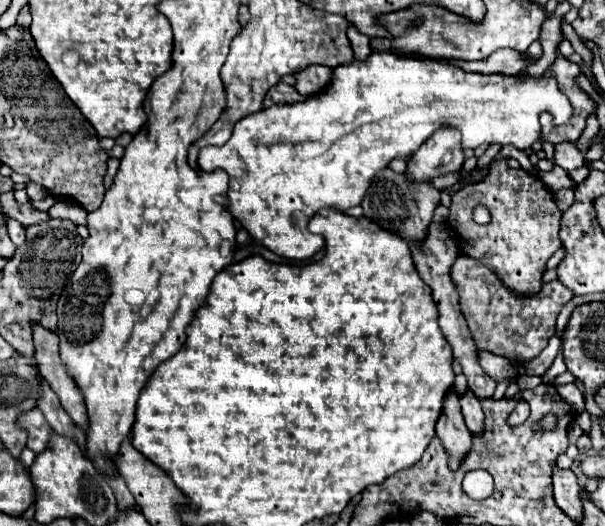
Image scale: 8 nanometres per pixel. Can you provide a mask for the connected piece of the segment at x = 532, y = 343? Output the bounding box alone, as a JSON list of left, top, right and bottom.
[451,255,573,363]

